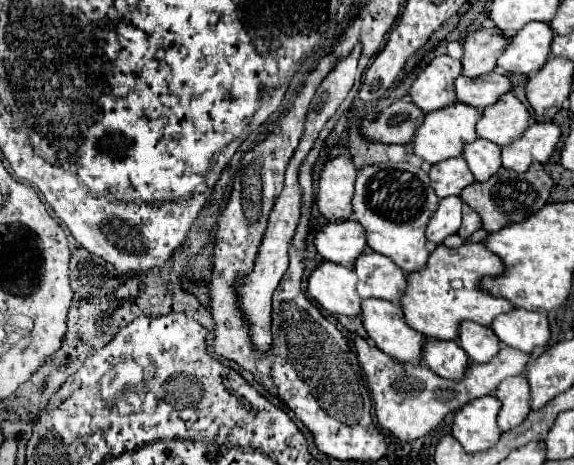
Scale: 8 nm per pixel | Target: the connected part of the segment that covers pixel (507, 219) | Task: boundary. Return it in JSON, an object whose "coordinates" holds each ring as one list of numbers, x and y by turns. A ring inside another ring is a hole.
{"coordinates":[[532,163,526,173,514,173,510,169,502,169,498,171,498,175,492,175,484,183,474,181,472,185,462,189,460,199,482,217,482,229,494,233,510,223,518,223,534,215,540,207,546,205,550,189,552,189,552,177,544,169,544,165]]}

